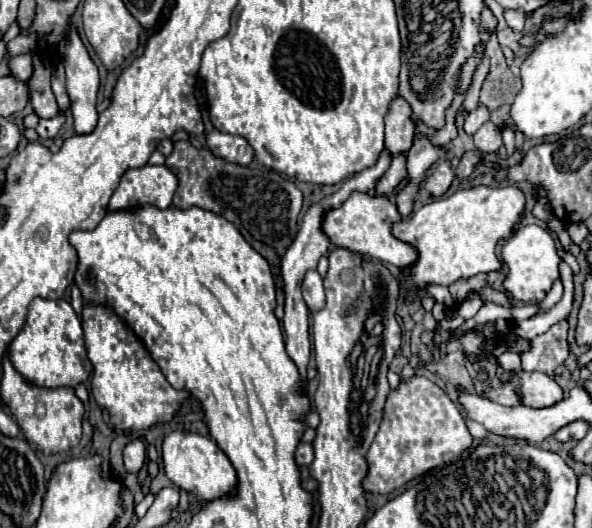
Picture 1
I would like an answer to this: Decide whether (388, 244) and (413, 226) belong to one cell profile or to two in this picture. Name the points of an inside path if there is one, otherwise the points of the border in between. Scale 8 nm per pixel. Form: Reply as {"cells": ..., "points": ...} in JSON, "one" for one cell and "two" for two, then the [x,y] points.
{"cells":"two","points":[[402,219],[392,227],[392,233],[395,235],[395,238],[415,246],[419,251],[418,262],[408,270],[402,271]]}

